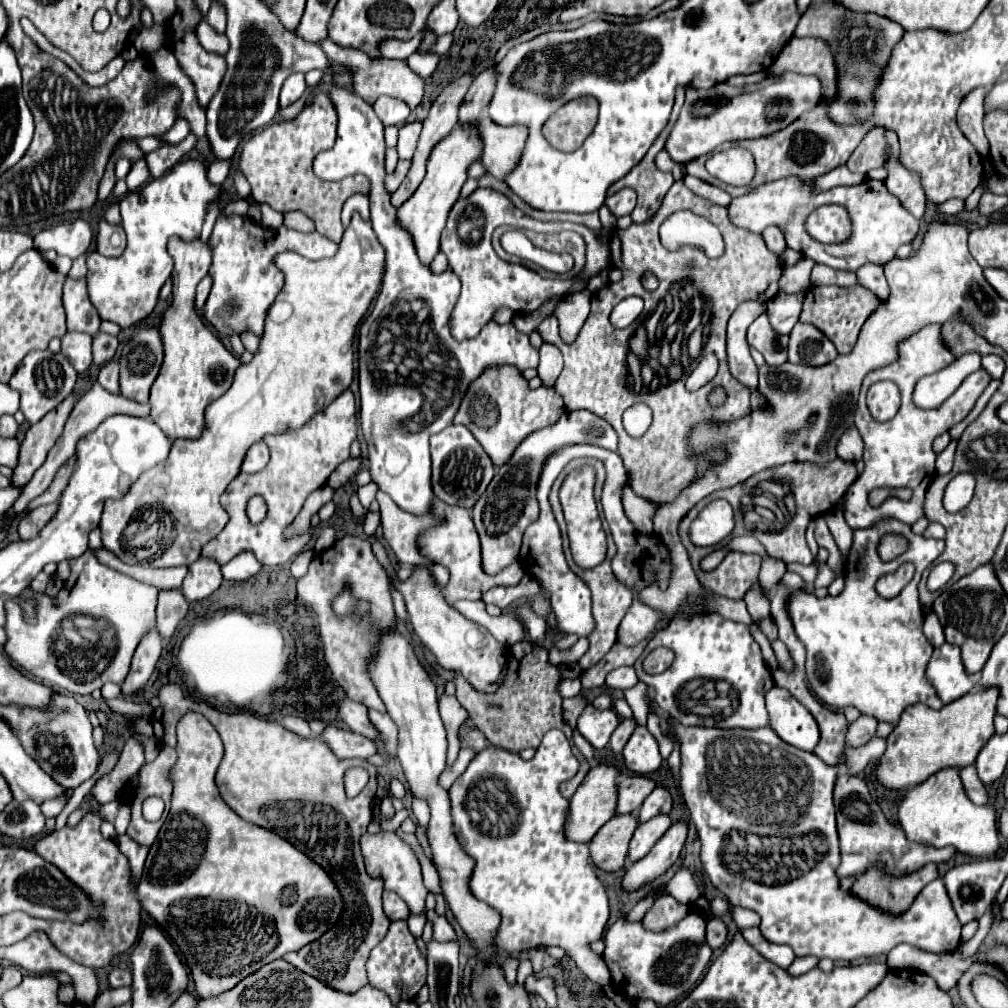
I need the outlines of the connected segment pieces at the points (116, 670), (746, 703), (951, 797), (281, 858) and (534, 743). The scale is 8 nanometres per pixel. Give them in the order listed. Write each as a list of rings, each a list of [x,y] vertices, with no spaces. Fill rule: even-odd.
[[[87,550],[77,560],[71,560],[71,576],[59,590],[59,606],[51,604],[45,594],[35,594],[27,588],[21,598],[37,598],[37,624],[29,626],[23,620],[21,608],[15,602],[7,602],[7,656],[27,672],[33,672],[37,680],[73,694],[91,694],[105,682],[121,684],[129,672],[131,658],[143,632],[155,628],[157,588],[137,582],[109,566],[101,564],[97,556]],[[75,616],[81,616],[77,622]],[[89,624],[95,630],[87,630]],[[87,632],[91,632],[87,636]]]
[[[699,614],[691,620],[675,618],[667,628],[655,634],[647,648],[667,646],[673,648],[673,664],[655,676],[643,672],[641,662],[645,654],[637,658],[633,668],[643,684],[655,690],[657,708],[683,726],[707,726],[707,728],[763,728],[769,726],[769,714],[765,708],[765,676],[771,678],[765,668],[759,644],[753,640],[745,624],[723,620],[719,614]]]
[[[945,768],[915,788],[907,790],[899,802],[897,818],[907,840],[931,848],[953,846],[957,852],[977,858],[995,856],[1001,848],[996,810],[991,805],[975,806],[967,798],[959,780],[959,770]]]
[[[187,712],[181,716],[177,722],[177,753],[174,748],[163,746],[159,756],[153,762],[143,764],[137,772],[137,796],[131,804],[131,824],[127,828],[127,834],[137,844],[151,846],[137,888],[143,910],[151,914],[151,918],[181,950],[201,998],[219,996],[235,988],[235,984],[239,984],[243,978],[257,972],[259,966],[265,966],[267,962],[273,962],[287,952],[295,952],[309,942],[315,942],[333,926],[333,922],[341,918],[345,908],[341,892],[327,870],[323,870],[275,832],[249,824],[231,812],[215,786],[215,770],[221,758],[223,744],[209,720],[197,712]],[[149,796],[159,796],[165,802],[165,814],[159,822],[145,822],[141,814],[141,804]],[[285,888],[289,888],[289,902],[281,902]]]
[[[523,642],[523,658],[519,658],[519,644],[511,648],[507,660],[507,678],[495,694],[479,694],[463,676],[455,676],[459,704],[469,712],[469,718],[493,746],[509,752],[537,748],[545,732],[553,728],[571,738],[571,728],[563,720],[561,696],[557,692],[559,680],[559,670],[549,662],[549,652],[543,646],[531,642]]]

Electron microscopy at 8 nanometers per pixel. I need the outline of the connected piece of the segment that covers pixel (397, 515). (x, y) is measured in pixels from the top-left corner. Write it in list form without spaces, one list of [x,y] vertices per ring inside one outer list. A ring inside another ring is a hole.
[[[385,492],[375,494],[381,506],[381,532],[383,538],[389,542],[391,550],[405,564],[421,564],[423,556],[415,548],[415,538],[421,530],[439,524],[433,516],[411,516],[403,512]]]

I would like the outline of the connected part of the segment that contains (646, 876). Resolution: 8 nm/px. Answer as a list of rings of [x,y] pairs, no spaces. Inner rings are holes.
[[[677,822],[673,824],[663,838],[653,846],[653,850],[641,858],[639,862],[631,864],[621,880],[621,886],[625,892],[635,892],[643,888],[645,884],[651,884],[655,878],[665,874],[679,858],[683,844],[687,838],[687,824]]]

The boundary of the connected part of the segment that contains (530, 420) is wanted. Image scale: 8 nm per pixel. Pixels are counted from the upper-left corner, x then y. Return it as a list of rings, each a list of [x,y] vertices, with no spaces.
[[[513,366],[489,368],[469,388],[471,390],[467,390],[453,424],[463,424],[471,430],[487,456],[491,456],[495,470],[507,464],[511,452],[515,452],[523,436],[553,424],[565,412],[563,398],[555,392],[554,387],[541,386],[537,390],[529,390],[527,380]]]

